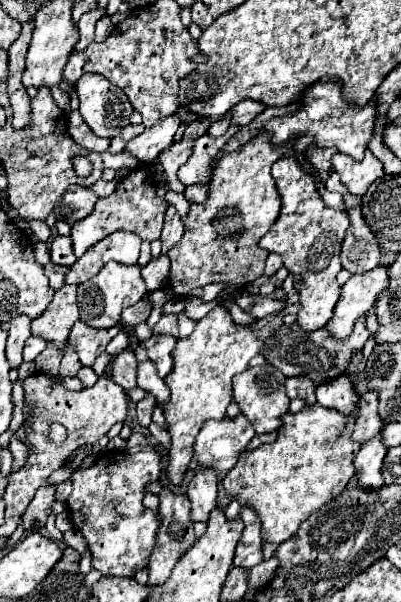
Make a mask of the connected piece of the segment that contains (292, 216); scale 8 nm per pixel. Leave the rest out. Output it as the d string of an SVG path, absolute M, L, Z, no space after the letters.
M296 157L278 159L272 165L272 177L282 197L282 209L276 223L260 239L260 247L270 253L278 253L284 261L284 267L296 275L294 287L300 293L302 305L298 311L298 323L304 331L316 331L328 323L334 305L340 299L340 285L336 283L336 275L342 269L340 245L344 241L346 229L350 227L350 219L346 211L336 211L322 201L314 175L304 171Z

